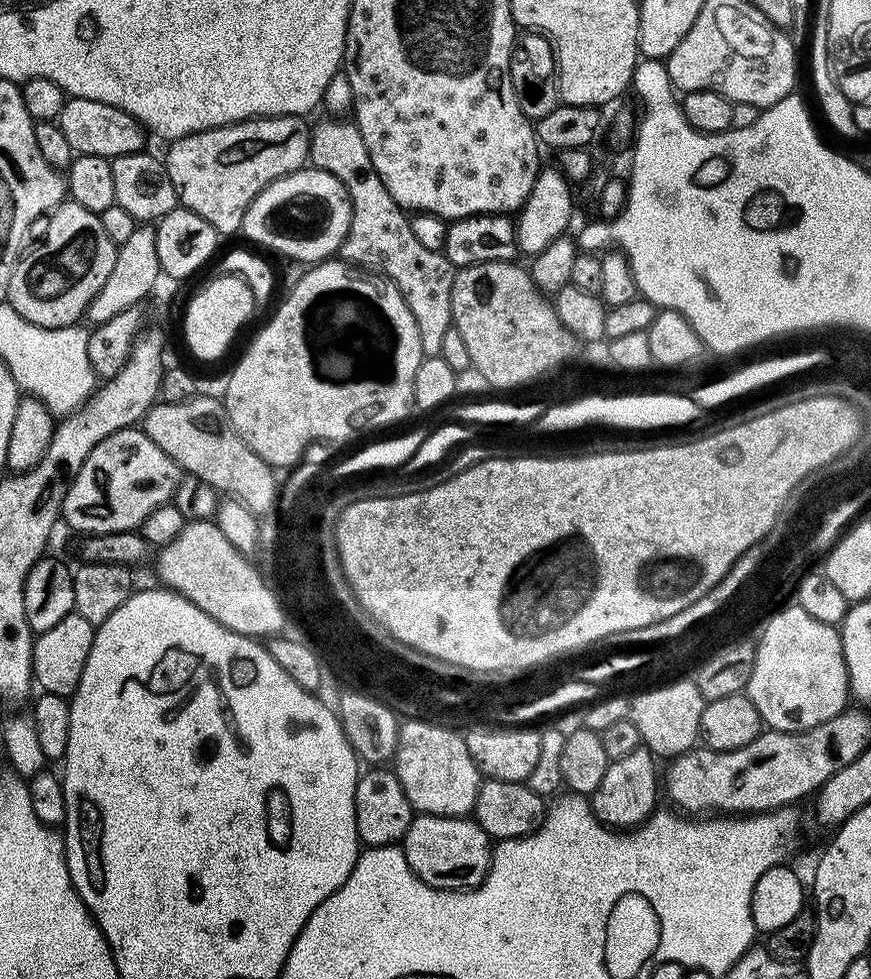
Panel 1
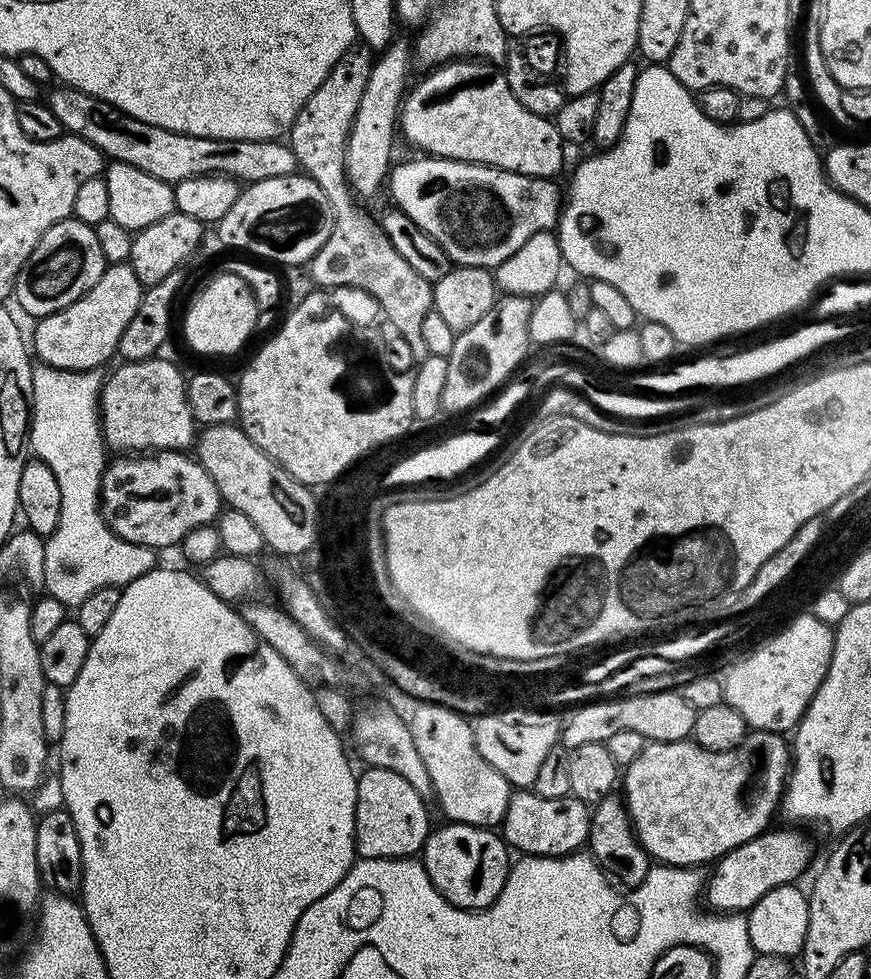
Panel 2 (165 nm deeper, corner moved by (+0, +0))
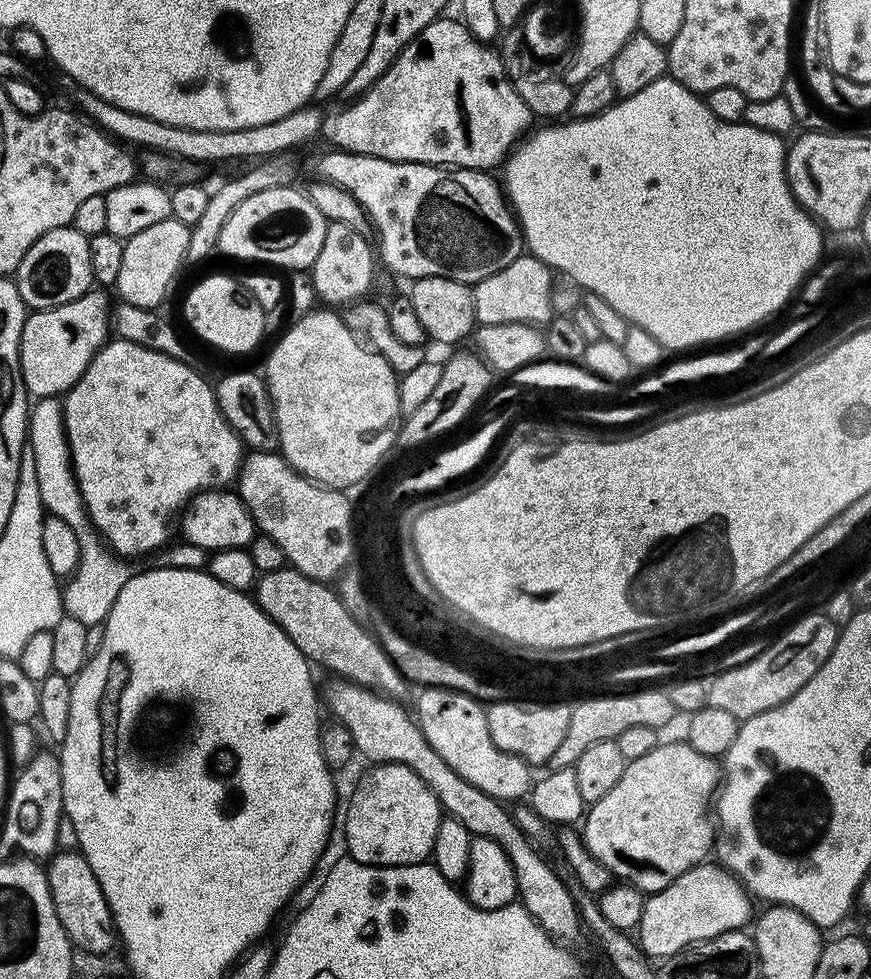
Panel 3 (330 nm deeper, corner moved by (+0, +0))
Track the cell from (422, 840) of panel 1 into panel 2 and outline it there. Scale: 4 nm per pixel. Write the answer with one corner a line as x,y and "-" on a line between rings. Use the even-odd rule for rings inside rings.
444,822
441,828
433,827
429,831
422,849
422,863
432,885
456,908
479,910
489,908
502,894
502,886
506,886
506,878
510,867
510,849
504,843
503,835
492,828
479,828
473,824

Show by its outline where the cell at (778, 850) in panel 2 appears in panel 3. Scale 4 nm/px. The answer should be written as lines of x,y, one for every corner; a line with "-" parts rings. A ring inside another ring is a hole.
705,862
680,875
662,891
651,893
644,901
636,940
649,959
665,960
680,949
718,934
743,929
751,921
753,901
741,882
714,862

